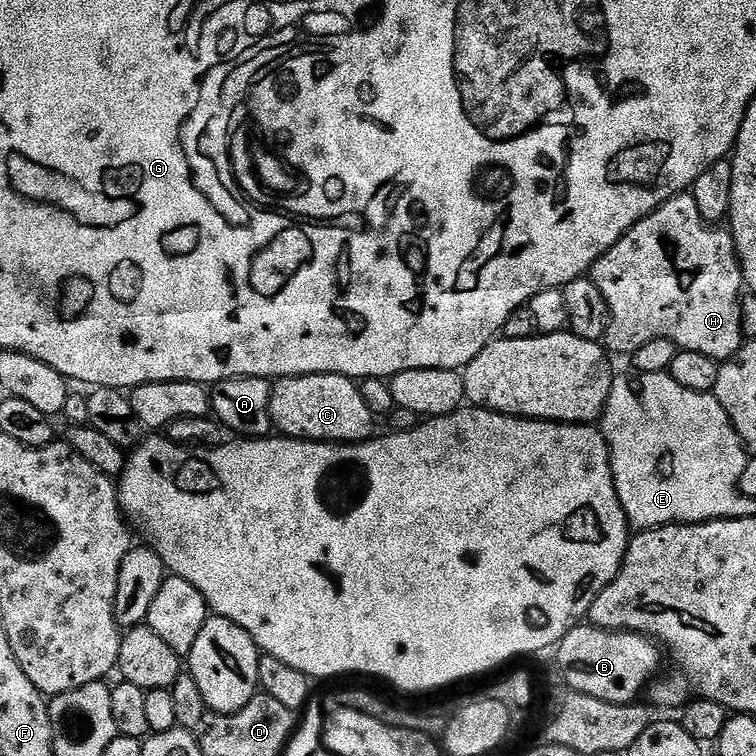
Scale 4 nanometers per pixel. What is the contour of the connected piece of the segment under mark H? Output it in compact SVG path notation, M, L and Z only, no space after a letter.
M690 194L672 196L661 208L639 220L621 240L614 242L614 246L610 246L610 250L606 254L602 254L602 258L598 258L598 262L594 262L590 278L598 286L598 290L602 290L602 298L606 298L610 319L608 332L604 335L603 343L609 353L625 352L625 354L631 354L637 352L639 348L646 346L646 342L651 338L653 340L669 340L676 344L677 349L694 354L706 354L706 358L714 358L718 362L723 362L729 360L734 354L738 354L740 347L746 343L746 337L742 330L742 310L740 309L740 301L746 285L744 272L740 269L740 259L736 253L736 243L727 227L713 226L704 221L702 214L698 214L698 202L694 202L694 198Z

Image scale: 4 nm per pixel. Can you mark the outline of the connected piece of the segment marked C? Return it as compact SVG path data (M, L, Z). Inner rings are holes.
M326 374L281 379L272 389L270 410L275 431L293 440L355 444L373 435L374 413L366 406L366 398L362 398L359 383L350 376Z

